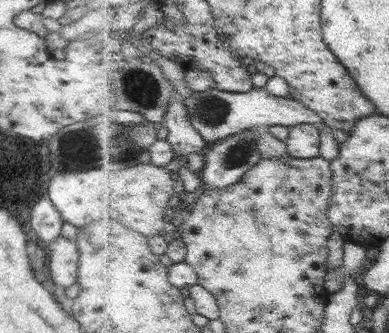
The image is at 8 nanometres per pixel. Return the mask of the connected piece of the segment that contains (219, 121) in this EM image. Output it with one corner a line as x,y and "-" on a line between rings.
219,87
209,90
197,90
191,97
181,96
189,108
189,118
197,130
209,142
218,142
239,134
247,129
270,129
275,125
297,126
300,124
314,124
322,131
332,130
331,126
321,118
321,114
303,104
293,96
280,97
273,95
268,87
255,87
251,92
229,92

